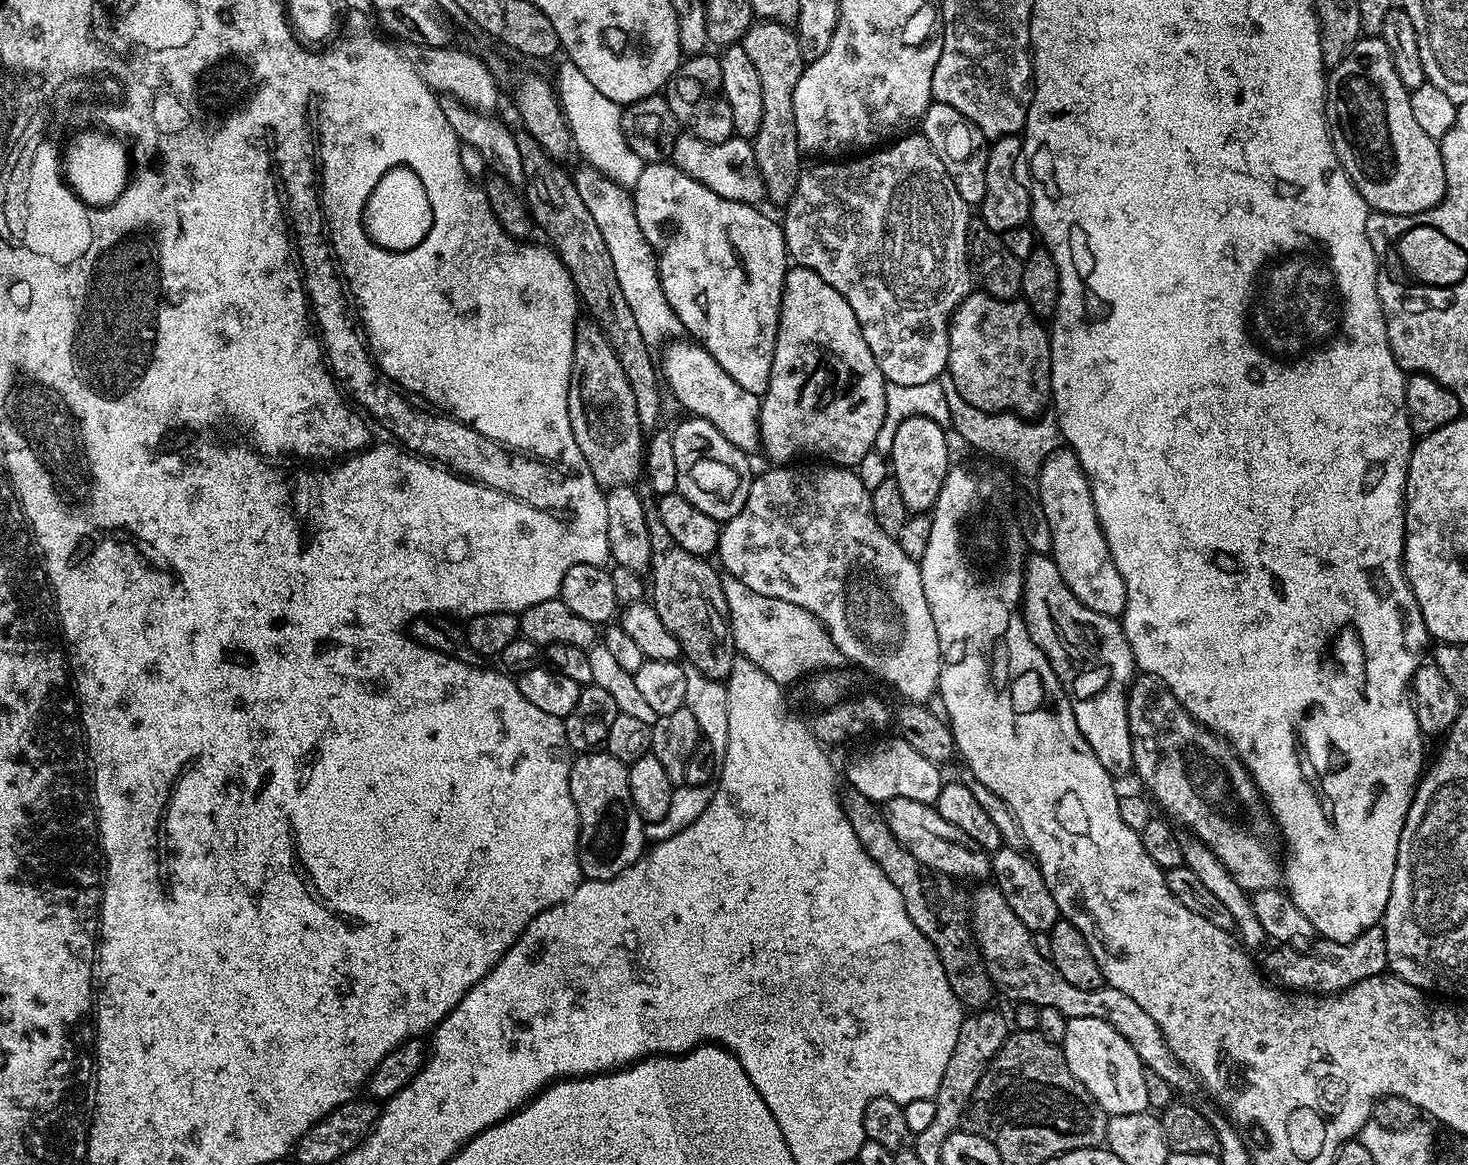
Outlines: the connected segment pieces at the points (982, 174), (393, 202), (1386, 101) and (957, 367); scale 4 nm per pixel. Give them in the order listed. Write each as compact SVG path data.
M935 102L929 104L928 109L924 111L923 124L922 134L927 138L928 145L934 150L934 154L938 154L958 194L969 206L979 206L986 194L986 158L990 147L989 137L984 136L982 130L974 126L974 122L958 114L954 106Z
M384 164L384 172L376 176L376 184L368 188L368 196L364 196L364 204L360 204L360 212L366 212L364 218L372 234L374 234L374 228L378 226L378 238L380 242L386 242L386 244L400 244L400 240L404 240L406 245L413 242L416 235L423 233L426 228L425 224L420 223L420 216L429 215L431 209L432 200L428 196L428 184L424 184L424 176L420 176L416 168L408 168L408 164Z
M1365 35L1357 40L1355 46L1338 62L1336 68L1331 69L1326 76L1326 91L1324 93L1324 111L1328 117L1328 131L1332 133L1332 145L1336 147L1336 153L1340 159L1340 165L1346 170L1346 174L1354 182L1354 186L1362 194L1362 198L1368 203L1373 212L1385 212L1386 214L1418 214L1438 206L1446 194L1446 170L1442 166L1442 154L1437 140L1425 134L1422 126L1414 119L1414 110L1410 110L1410 89L1398 78L1398 70L1394 70L1394 58L1390 58L1390 50L1386 42L1380 36Z
M981 290L969 291L948 322L947 372L966 402L986 412L1010 412L1036 418L1049 407L1052 398L1050 332L1041 317L1032 312L1023 298L996 300Z

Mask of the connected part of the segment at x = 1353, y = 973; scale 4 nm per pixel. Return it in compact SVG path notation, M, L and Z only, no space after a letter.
M1377 926L1366 930L1357 940L1351 940L1350 943L1345 945L1342 942L1324 940L1322 946L1324 948L1316 946L1311 950L1301 950L1291 946L1277 947L1275 949L1277 952L1272 956L1272 968L1276 971L1277 976L1275 979L1288 990L1307 990L1312 994L1331 994L1345 988L1350 988L1353 984L1359 982L1359 980L1365 980L1371 976L1379 976L1388 968L1386 938L1384 937L1383 927Z

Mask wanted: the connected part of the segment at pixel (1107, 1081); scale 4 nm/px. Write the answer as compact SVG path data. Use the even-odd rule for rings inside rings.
M1102 1018L1069 1019L1062 1051L1066 1066L1070 1066L1070 1074L1074 1074L1074 1078L1078 1078L1086 1090L1090 1090L1109 1116L1149 1111L1149 1077L1144 1063L1138 1054L1134 1054L1134 1046L1130 1046L1130 1042L1126 1042L1126 1038L1122 1038L1122 1034L1118 1034L1110 1022L1102 1022Z

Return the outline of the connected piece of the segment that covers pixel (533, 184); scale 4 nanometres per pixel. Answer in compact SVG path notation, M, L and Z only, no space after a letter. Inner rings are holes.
M520 130L515 133L515 138L518 154L522 154L522 196L535 227L548 235L547 243L567 266L583 307L606 334L610 346L614 346L614 354L618 354L618 362L622 362L622 370L626 378L630 378L630 390L634 390L634 406L638 406L640 428L645 434L651 434L661 423L662 378L658 373L658 360L655 355L652 357L653 345L642 338L642 330L634 319L634 310L630 310L630 302L626 302L626 294L622 294L622 286L618 286L614 258L610 258L610 246L606 246L606 238L602 238L600 224L594 214L590 214L584 196L578 194L575 179L560 169L561 165L548 156L542 146L538 146L534 137Z

